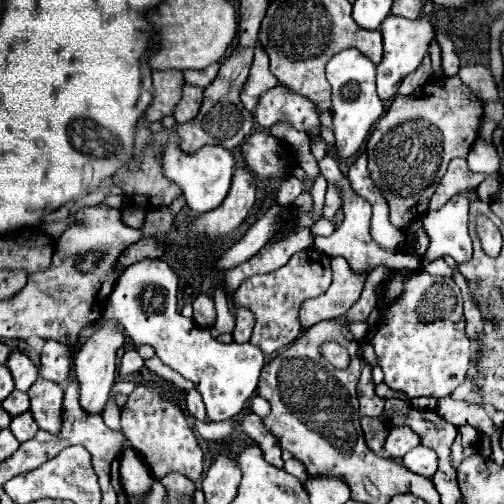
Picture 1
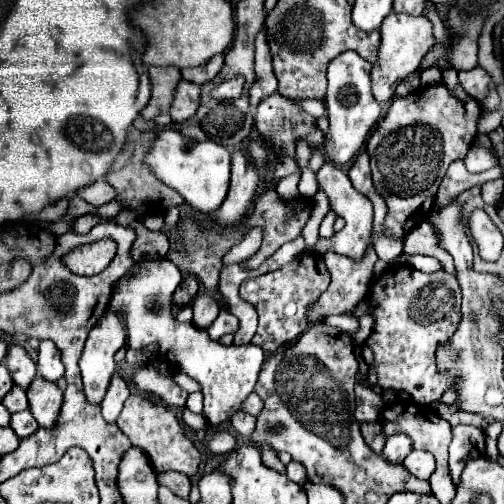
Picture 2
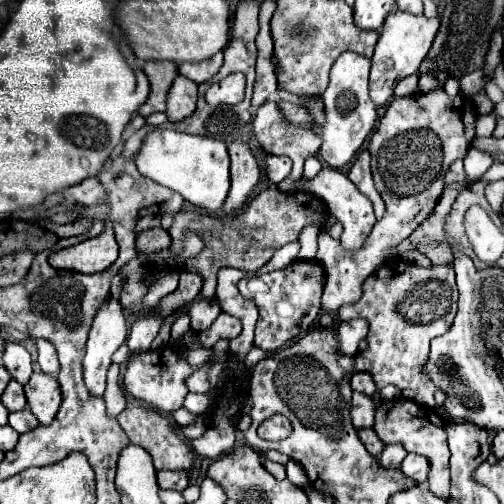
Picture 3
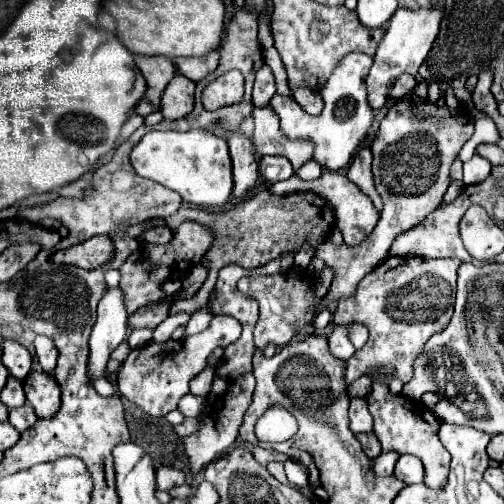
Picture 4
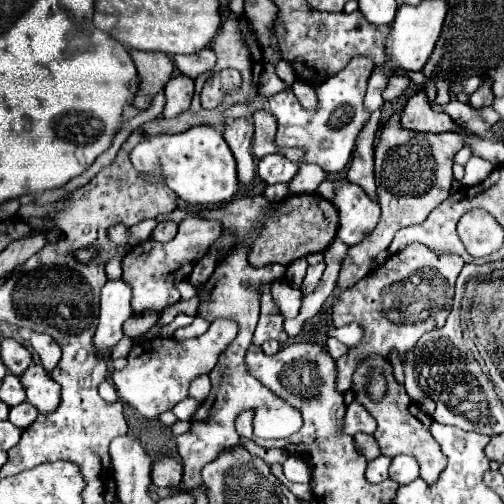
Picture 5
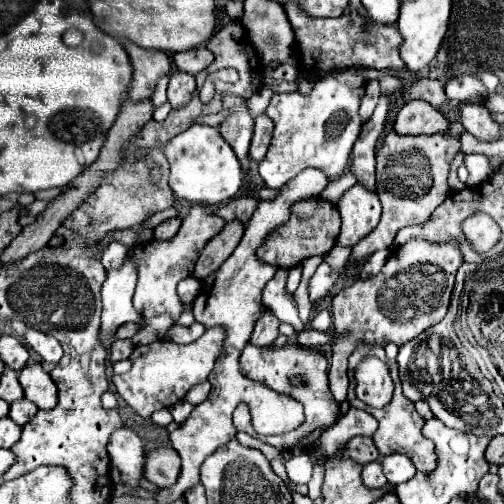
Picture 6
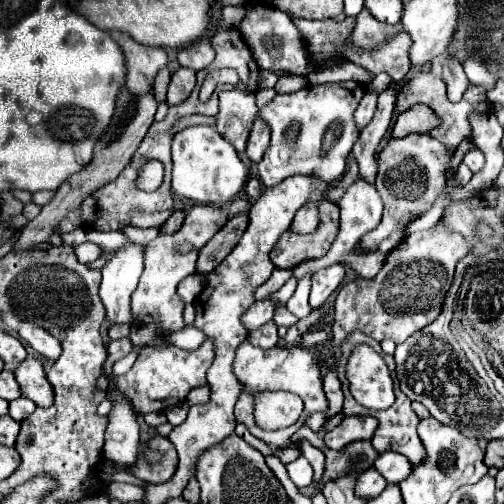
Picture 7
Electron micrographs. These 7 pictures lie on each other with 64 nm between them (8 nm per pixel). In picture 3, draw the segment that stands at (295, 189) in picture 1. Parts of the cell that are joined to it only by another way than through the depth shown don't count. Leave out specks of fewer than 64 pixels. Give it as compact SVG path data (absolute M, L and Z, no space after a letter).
M268 100L266 104L262 104L262 106L256 110L252 124L254 124L254 136L256 136L258 144L262 146L262 150L264 150L266 154L284 154L284 156L288 156L288 158L292 160L293 167L290 175L280 182L277 187L281 192L293 192L294 182L302 178L304 160L306 160L308 156L314 156L314 154L318 152L322 140L320 140L316 134L312 134L310 130L292 128L290 124L286 124L284 118L282 118L282 114L280 114L280 110L278 110L278 106L276 106L272 100Z

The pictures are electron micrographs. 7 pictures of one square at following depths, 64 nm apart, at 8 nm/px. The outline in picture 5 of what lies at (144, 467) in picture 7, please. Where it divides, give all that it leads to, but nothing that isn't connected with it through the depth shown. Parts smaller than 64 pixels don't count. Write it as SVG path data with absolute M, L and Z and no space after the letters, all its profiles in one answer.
M162 454L152 462L154 486L178 486L182 478L182 464L168 454Z

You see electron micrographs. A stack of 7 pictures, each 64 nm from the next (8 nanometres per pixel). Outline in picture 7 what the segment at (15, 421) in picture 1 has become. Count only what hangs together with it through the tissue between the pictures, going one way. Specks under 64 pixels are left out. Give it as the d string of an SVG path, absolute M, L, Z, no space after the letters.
M20 396L20 398L16 398L16 400L10 402L10 416L12 416L14 420L22 422L24 418L28 418L28 416L34 412L34 408L36 408L36 404L34 404L32 400Z

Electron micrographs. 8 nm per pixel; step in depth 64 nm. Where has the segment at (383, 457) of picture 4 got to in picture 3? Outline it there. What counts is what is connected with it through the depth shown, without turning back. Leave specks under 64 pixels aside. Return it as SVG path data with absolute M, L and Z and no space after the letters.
M390 444L380 454L380 464L382 464L382 468L392 470L392 468L400 466L400 462L404 460L404 456L406 456L406 450L400 444Z

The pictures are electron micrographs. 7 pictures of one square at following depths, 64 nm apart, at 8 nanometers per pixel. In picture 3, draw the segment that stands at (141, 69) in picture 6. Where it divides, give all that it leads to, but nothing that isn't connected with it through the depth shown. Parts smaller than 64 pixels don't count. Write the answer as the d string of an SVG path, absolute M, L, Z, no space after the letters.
M148 60L144 64L144 74L150 80L150 94L148 94L148 100L138 108L138 114L146 118L152 112L164 112L166 92L178 74L178 68L174 62L168 62L168 60L166 62L164 60Z

